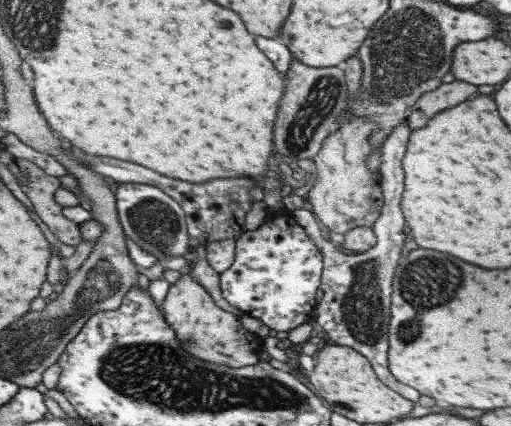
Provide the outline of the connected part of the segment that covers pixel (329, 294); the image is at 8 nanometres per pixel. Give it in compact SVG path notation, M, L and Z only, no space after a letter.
M403 119L395 128L392 128L380 146L378 173L380 174L380 189L382 192L382 207L380 215L371 230L375 236L376 244L365 252L348 257L342 254L336 246L326 242L320 234L320 225L317 218L307 209L295 209L291 215L303 232L313 240L317 250L321 252L322 269L320 272L320 286L323 296L316 304L316 318L313 320L319 333L326 335L335 345L346 346L356 350L363 356L376 377L387 388L397 390L403 398L417 402L419 394L409 386L393 380L387 370L385 350L387 350L387 324L390 321L390 295L393 274L401 260L403 248L403 216L399 210L399 198L403 192L403 172L401 172L401 158L405 152L405 142L410 130L406 119Z

